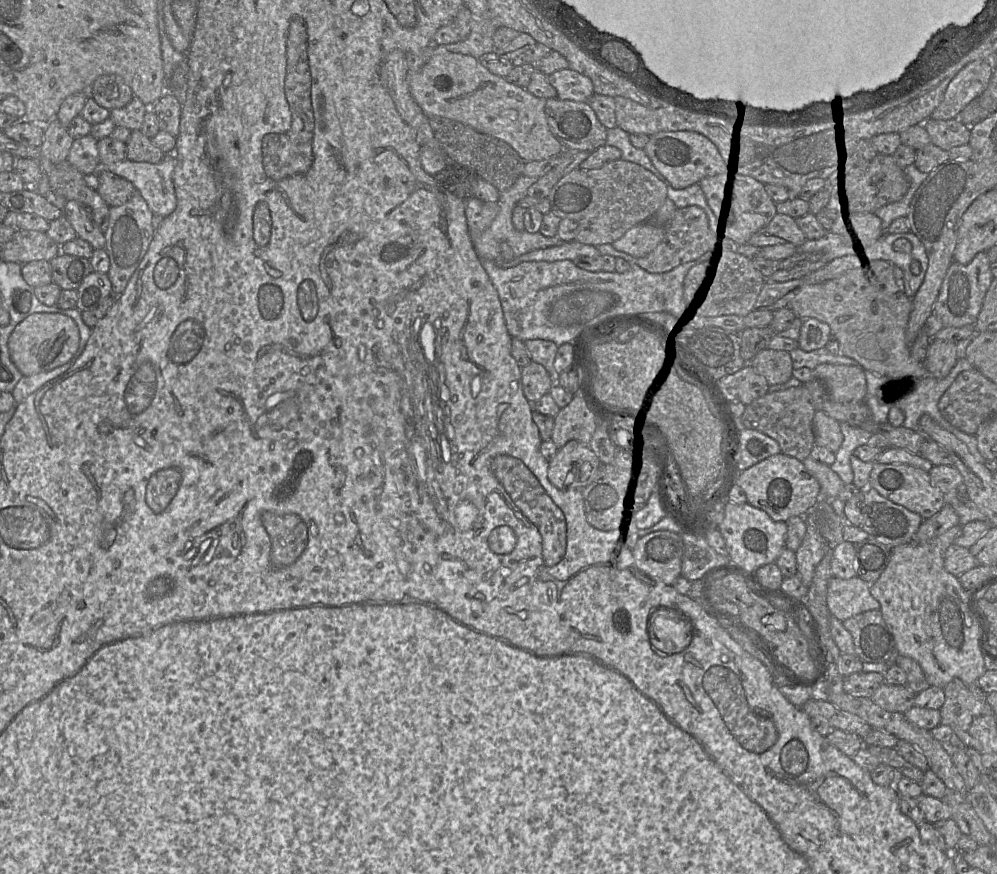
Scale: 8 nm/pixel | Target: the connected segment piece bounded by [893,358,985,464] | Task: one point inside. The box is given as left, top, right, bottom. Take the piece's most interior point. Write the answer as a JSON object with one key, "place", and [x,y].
{"place":[923,399]}

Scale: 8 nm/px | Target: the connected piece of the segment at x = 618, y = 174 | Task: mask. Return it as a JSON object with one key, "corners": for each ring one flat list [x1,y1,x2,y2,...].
{"corners":[[620,159,599,169,567,173,553,187,548,199,557,216,578,223,576,241,597,247,614,243,631,228,652,218,667,199,667,187,643,166]]}

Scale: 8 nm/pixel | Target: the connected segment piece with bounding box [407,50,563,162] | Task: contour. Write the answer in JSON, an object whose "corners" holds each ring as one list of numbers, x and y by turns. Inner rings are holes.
{"corners":[[437,50,419,71,407,72,407,83,412,98,428,118,442,117,470,126,505,143,526,162,550,159,563,152,547,121,546,100,492,74,470,55]]}

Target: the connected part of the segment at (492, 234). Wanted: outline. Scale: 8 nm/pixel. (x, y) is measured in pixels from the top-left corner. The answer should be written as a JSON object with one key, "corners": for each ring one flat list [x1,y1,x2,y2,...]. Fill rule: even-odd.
{"corners":[[521,175,516,182,508,189,501,191,497,204,499,211,491,225,479,236,471,236,474,249,484,264,495,262,497,265,501,258,510,262,513,258,520,257,523,254,533,250,544,249,552,246,558,246,564,243,557,236,546,237,540,232,529,233,526,230,518,231,512,223,512,213,518,202,526,195,527,190,536,183,538,178]]}

